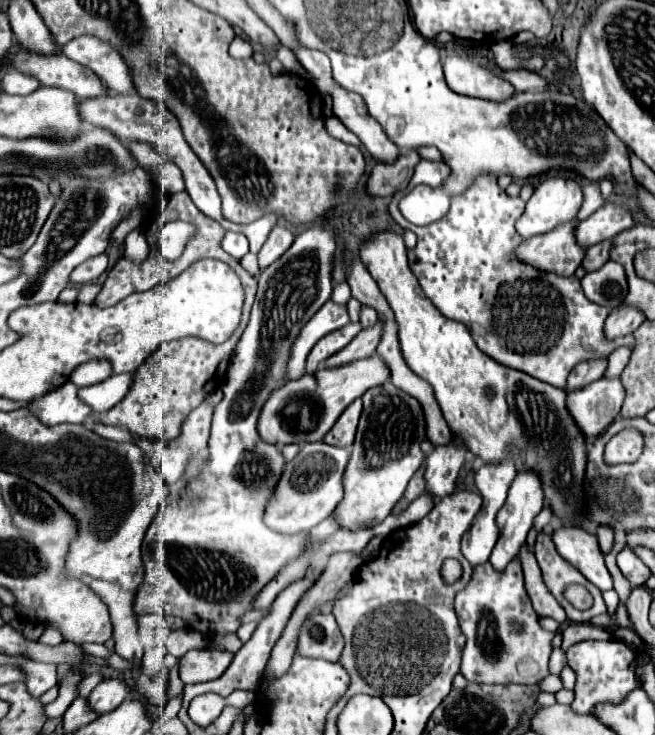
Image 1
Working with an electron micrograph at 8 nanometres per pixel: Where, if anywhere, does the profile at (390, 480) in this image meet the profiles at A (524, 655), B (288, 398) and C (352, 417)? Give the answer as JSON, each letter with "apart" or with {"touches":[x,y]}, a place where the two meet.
{"A":"apart","B":{"touches":[374,386]},"C":{"touches":[357,423]}}

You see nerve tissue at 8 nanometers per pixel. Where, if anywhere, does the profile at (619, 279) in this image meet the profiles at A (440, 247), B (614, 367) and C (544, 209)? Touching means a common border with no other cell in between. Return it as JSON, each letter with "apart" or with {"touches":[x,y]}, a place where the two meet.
{"A":{"touches":[590,299]},"B":"apart","C":"apart"}

